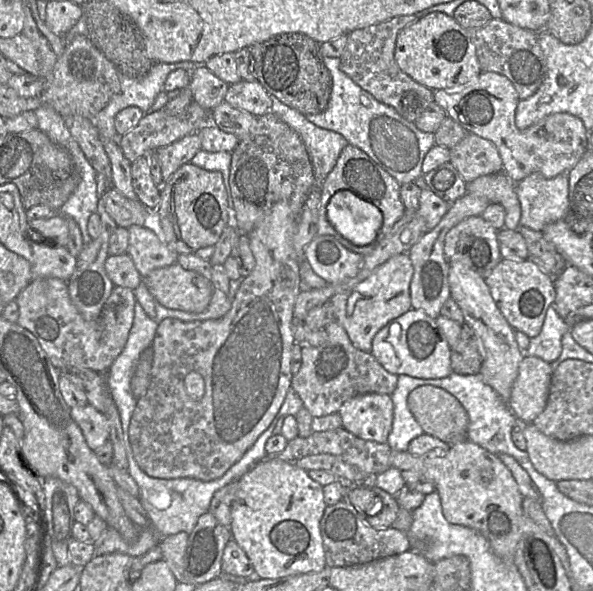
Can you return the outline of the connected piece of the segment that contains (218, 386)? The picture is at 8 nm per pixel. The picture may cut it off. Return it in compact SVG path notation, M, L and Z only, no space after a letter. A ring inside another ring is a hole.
M285 201L275 203L263 220L250 231L247 236L250 249L255 258L255 267L251 273L242 278L242 281L232 296L230 310L220 319L204 321L181 321L175 318L166 318L158 323L155 336L151 343L153 351L151 378L147 392L137 399L129 424L129 441L134 458L147 475L161 479L174 479L189 477L203 481L211 481L222 477L228 469L235 464L245 452L255 443L258 437L271 425L281 408L286 394L291 387L291 350L296 342L293 335L293 309L295 300L302 290L302 280L300 277L299 258L293 248L295 215L289 204ZM190 372L199 373L205 383L205 393L200 400L191 399L184 386L184 378Z

